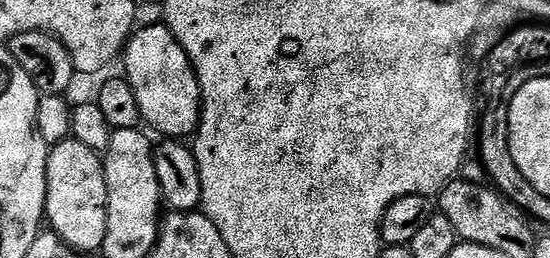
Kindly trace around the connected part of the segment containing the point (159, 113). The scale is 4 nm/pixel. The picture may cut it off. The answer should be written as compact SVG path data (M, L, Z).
M157 23L145 24L143 27L137 28L128 38L128 44L124 46L122 62L125 65L125 78L134 91L134 99L138 99L143 124L145 126L148 124L149 130L157 129L161 133L159 136L164 139L191 138L200 125L200 84L187 51L178 43L178 39L174 39L168 26Z

